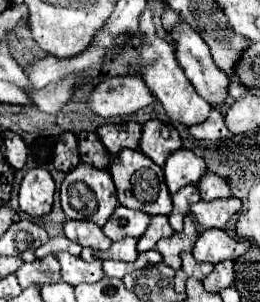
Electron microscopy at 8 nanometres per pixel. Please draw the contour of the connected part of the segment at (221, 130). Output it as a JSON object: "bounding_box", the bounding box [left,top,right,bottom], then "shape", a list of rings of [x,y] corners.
{"bounding_box":[190,109,232,141],"shape":[[[212,109],[210,111],[210,117],[204,123],[190,127],[190,135],[194,139],[210,139],[210,141],[216,141],[216,139],[232,137],[232,131],[224,125],[222,113],[218,109]]]}

